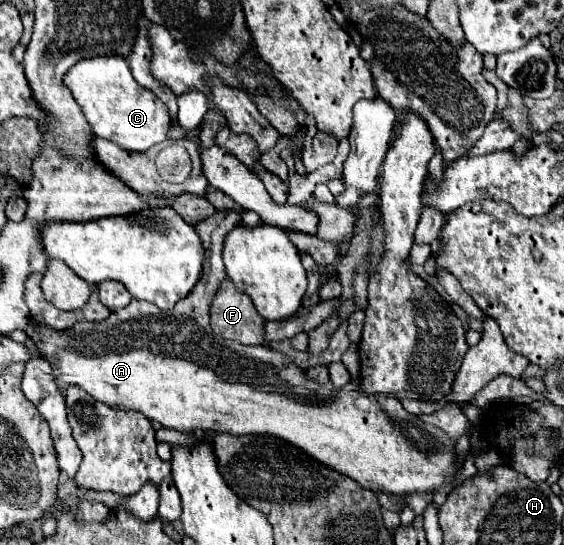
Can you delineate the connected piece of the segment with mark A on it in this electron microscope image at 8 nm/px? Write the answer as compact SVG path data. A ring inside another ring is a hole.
M215 212L195 226L205 250L203 274L195 288L181 298L173 310L161 312L155 304L133 298L129 306L111 312L105 322L79 322L65 332L55 332L31 322L25 332L35 340L39 354L49 362L55 362L55 370L59 372L57 380L77 384L97 400L121 406L123 410L137 410L149 420L179 432L201 430L229 432L235 436L269 434L281 438L375 494L411 496L421 490L437 490L445 480L455 476L459 468L455 466L455 444L451 438L443 430L425 424L419 416L409 414L395 396L365 394L359 388L359 380L351 380L335 390L331 382L319 384L311 380L291 358L269 346L243 346L213 334L207 320L209 302L225 278L221 260L225 236L239 224L239 220L241 216L237 212Z

